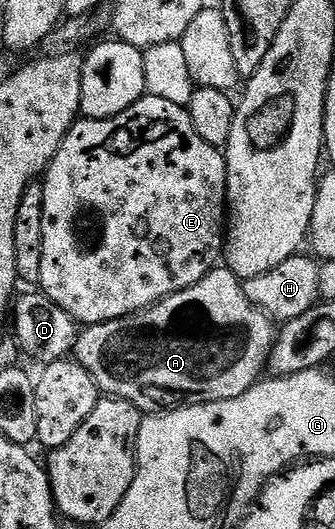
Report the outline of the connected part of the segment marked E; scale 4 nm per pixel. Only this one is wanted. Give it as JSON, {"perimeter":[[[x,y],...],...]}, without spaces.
{"perimeter":[[[146,94],[141,100],[134,102],[134,106],[108,120],[77,119],[42,176],[44,209],[42,210],[42,270],[39,291],[47,296],[50,302],[66,310],[66,314],[70,314],[81,325],[87,326],[141,312],[143,308],[157,304],[159,300],[164,300],[170,294],[194,286],[222,260],[228,202],[227,165],[223,151],[210,146],[210,142],[205,142],[198,135],[198,130],[194,130],[194,122],[187,111],[174,102],[166,102],[166,98],[161,96]]]}

